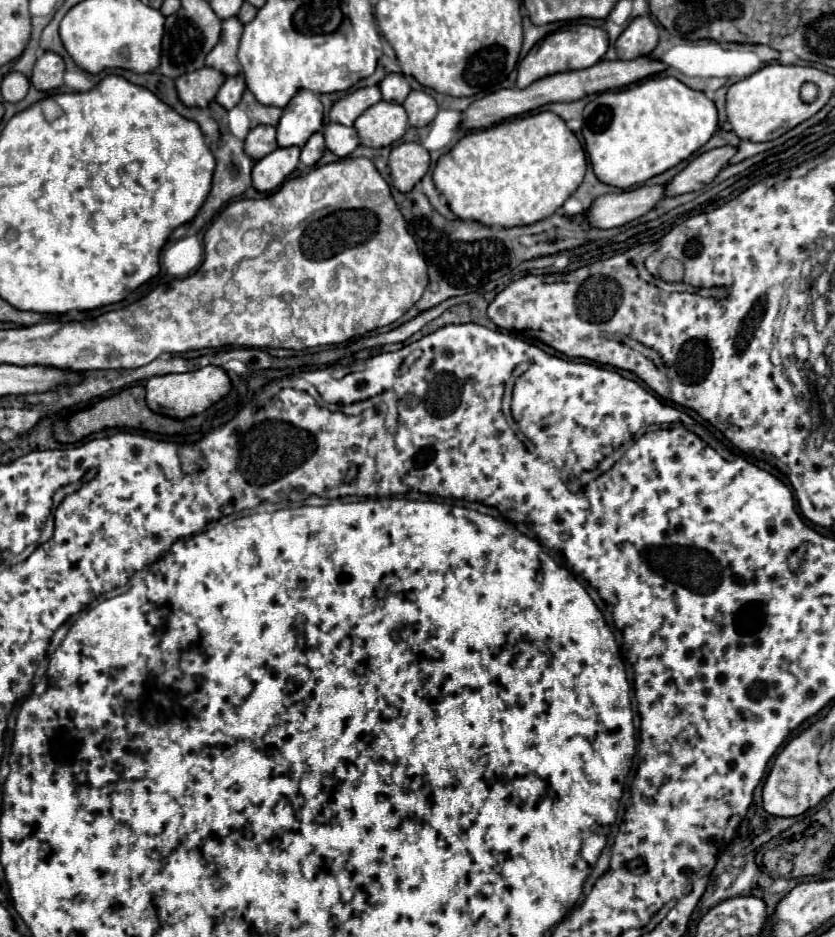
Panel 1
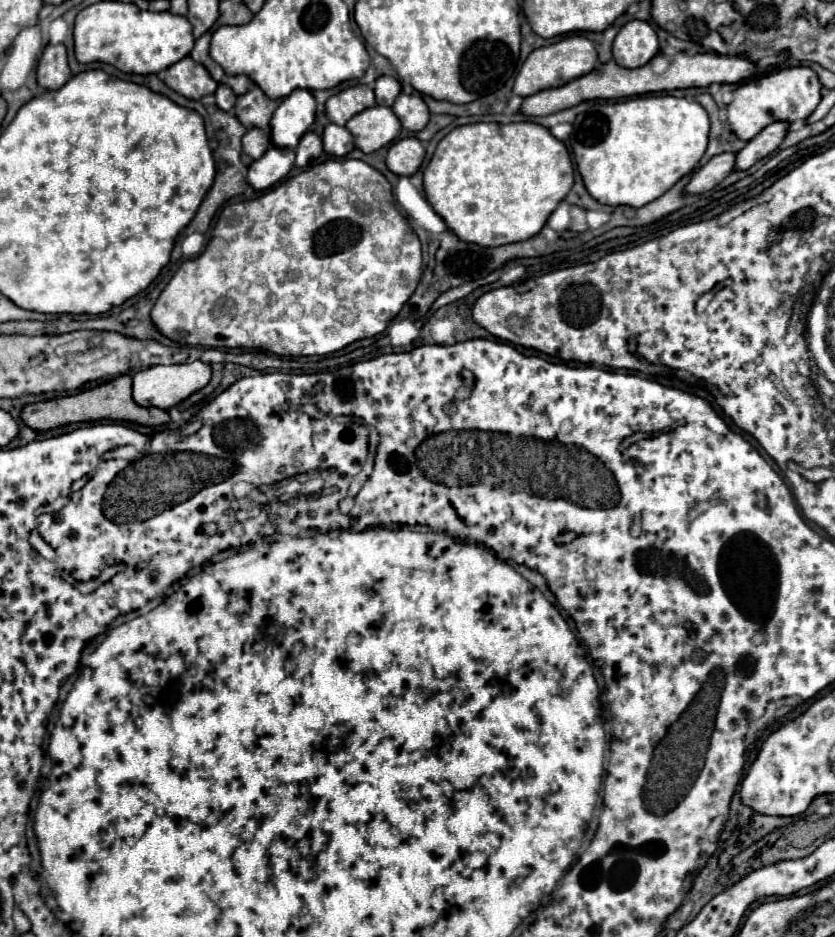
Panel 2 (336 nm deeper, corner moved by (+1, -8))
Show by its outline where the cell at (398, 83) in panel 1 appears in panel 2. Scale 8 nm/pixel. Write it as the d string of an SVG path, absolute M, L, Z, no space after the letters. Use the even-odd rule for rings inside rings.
M378 77L374 83L374 93L376 93L376 103L390 107L394 99L400 95L402 87L394 77Z

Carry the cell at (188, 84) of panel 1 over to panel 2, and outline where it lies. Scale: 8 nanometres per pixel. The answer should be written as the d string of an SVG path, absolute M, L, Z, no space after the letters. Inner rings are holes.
M184 57L182 61L170 65L166 69L164 83L188 99L202 99L218 87L210 73L200 63L192 61L192 57Z

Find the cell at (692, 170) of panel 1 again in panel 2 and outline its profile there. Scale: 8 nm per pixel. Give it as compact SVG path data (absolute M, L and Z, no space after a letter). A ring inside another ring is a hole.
M776 121L768 125L762 133L758 133L754 139L750 139L748 145L736 155L736 169L742 169L742 171L750 169L756 161L772 155L784 141L788 127L790 127L788 121Z

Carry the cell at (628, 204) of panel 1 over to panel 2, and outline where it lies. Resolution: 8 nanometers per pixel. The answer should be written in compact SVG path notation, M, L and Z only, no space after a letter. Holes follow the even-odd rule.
M720 153L712 157L704 167L700 167L690 183L686 185L686 193L704 193L716 187L722 179L726 179L734 171L736 163L736 153Z

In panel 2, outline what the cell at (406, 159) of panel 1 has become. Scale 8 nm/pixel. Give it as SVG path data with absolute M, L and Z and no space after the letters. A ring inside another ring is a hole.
M416 137L396 141L386 155L386 165L396 175L414 175L424 161L424 147Z

